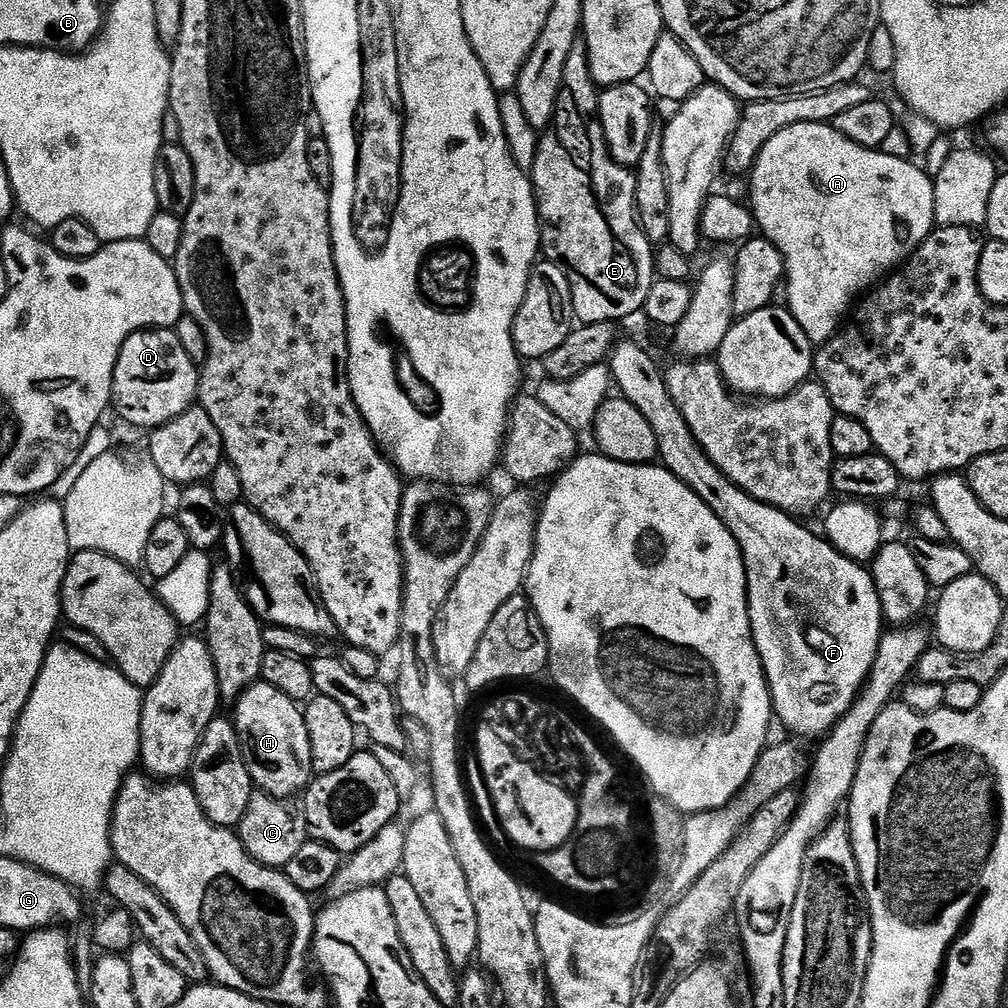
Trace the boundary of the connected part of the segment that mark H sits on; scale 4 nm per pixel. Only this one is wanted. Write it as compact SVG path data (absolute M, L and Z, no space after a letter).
M257 682L241 694L240 699L235 701L234 708L236 708L236 716L234 715L236 733L244 755L244 765L248 767L253 785L259 791L281 798L292 798L295 792L303 793L313 779L314 773L310 754L310 734L306 734L306 722L301 705L295 700L286 698L282 690L274 690L274 686Z

